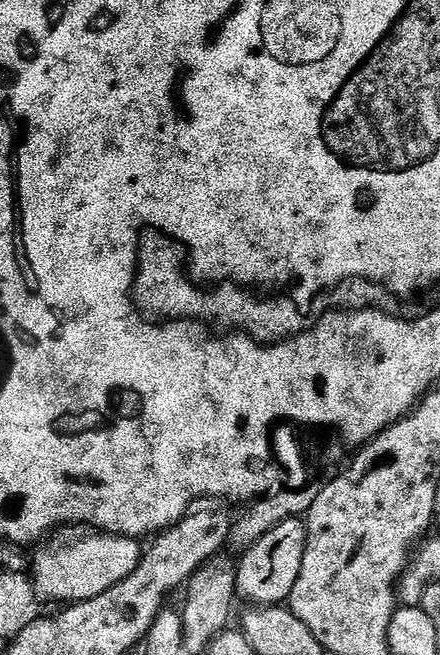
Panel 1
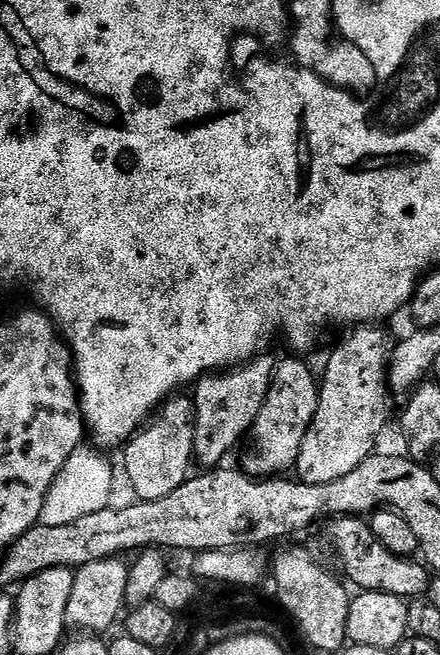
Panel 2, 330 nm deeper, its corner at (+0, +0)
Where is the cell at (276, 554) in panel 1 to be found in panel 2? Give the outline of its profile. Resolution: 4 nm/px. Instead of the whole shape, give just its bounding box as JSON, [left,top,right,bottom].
[295,326,390,484]

